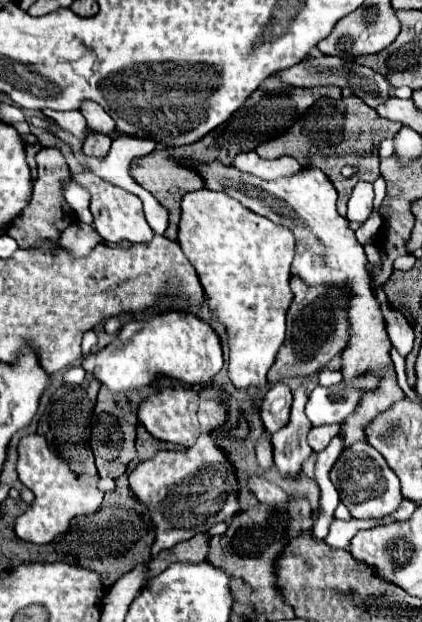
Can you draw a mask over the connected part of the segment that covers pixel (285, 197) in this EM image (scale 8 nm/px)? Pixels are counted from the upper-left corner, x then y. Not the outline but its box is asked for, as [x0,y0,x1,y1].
[196,162,406,448]

